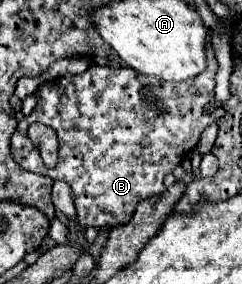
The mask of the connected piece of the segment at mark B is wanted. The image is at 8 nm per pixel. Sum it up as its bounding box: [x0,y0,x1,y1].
[29,41,221,227]

